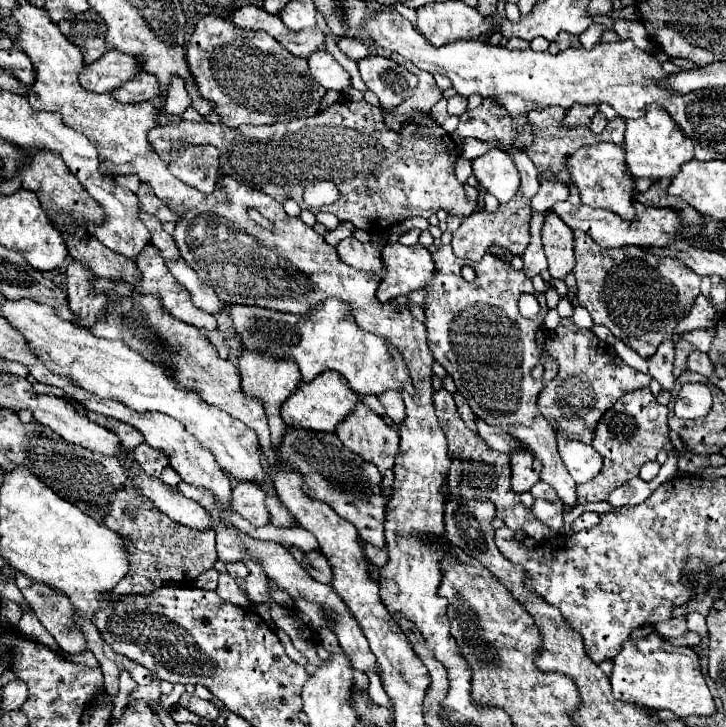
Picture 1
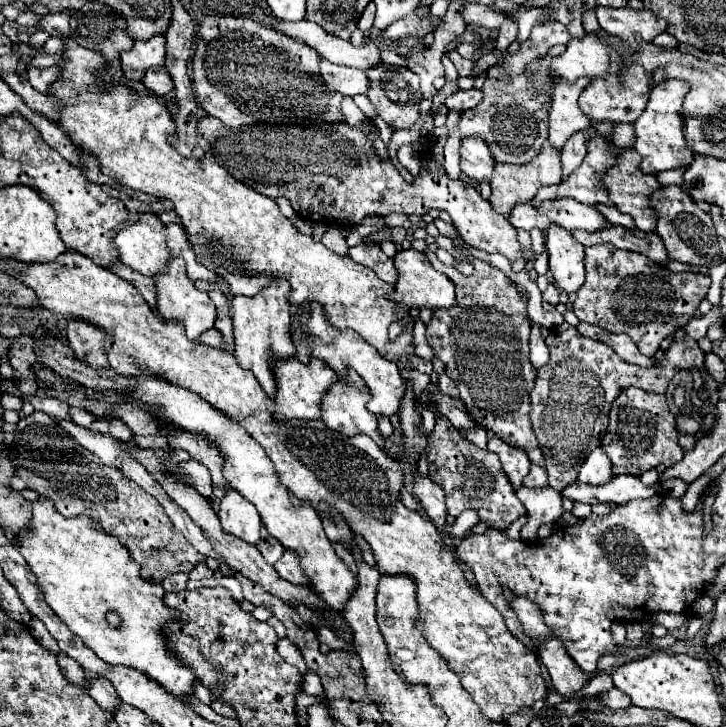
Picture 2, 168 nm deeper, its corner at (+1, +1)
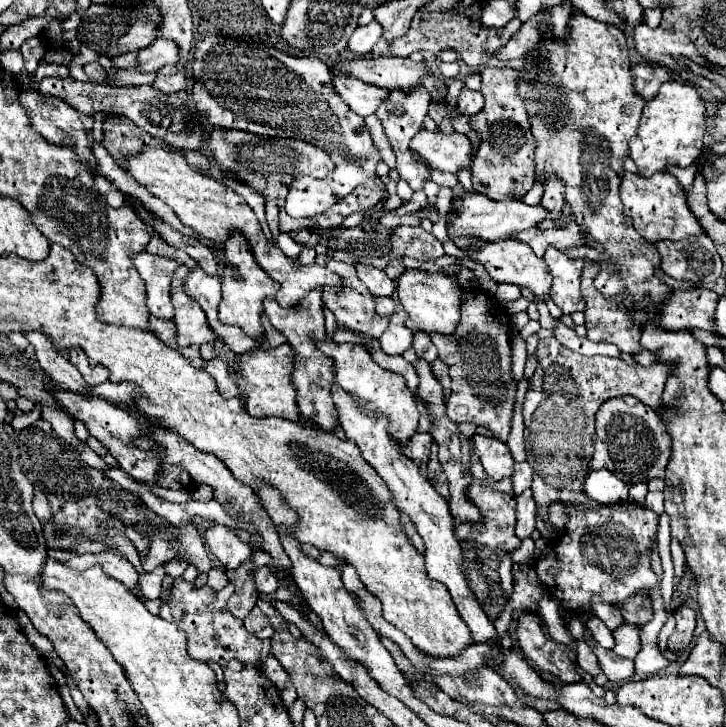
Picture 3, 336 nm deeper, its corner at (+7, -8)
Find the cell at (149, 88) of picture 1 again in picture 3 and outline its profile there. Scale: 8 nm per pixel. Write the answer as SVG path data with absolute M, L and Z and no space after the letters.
M164 66L162 70L158 70L158 78L152 86L166 94L178 92L186 88L186 70L180 70L180 66Z

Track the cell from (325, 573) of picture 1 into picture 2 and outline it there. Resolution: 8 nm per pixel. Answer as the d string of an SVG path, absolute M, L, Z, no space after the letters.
M284 549L284 555L282 559L274 565L274 569L278 571L278 575L290 583L296 583L296 585L308 585L310 577L306 579L306 571L300 567L300 557L298 553L290 551L290 549Z

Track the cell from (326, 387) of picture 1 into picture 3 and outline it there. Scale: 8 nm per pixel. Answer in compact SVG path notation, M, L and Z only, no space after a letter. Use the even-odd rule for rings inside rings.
M288 344L278 348L258 348L238 356L236 362L230 362L230 372L234 374L236 386L240 388L246 412L252 417L266 418L278 416L290 422L298 420L298 406L296 406L296 388L292 386L292 370L294 370L294 352ZM240 370L240 372L238 372Z

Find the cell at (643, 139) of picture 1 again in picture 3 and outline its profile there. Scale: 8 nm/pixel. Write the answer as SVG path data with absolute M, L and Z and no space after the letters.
M664 82L658 94L646 104L636 136L630 140L630 158L638 166L638 174L650 178L654 172L666 172L666 166L692 166L700 154L706 134L706 106L698 90L682 82Z

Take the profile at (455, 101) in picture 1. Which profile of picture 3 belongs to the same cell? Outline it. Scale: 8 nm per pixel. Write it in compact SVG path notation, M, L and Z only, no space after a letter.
M468 86L462 88L460 96L458 96L458 110L462 114L478 114L484 108L484 96L478 90L470 90Z

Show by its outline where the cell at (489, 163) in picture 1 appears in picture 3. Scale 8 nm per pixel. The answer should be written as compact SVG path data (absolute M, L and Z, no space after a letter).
M422 128L412 138L412 152L422 156L434 170L458 174L460 168L472 166L470 140L458 132L430 132Z

